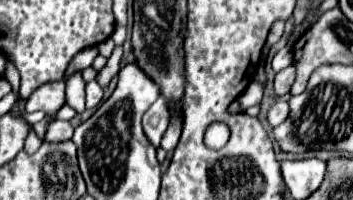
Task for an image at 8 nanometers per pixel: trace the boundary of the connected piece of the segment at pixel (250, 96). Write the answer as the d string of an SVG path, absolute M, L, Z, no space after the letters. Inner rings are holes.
M251 82L247 86L247 90L239 96L237 102L239 102L241 110L247 110L249 106L257 106L261 102L261 98L263 98L263 86L259 82Z

